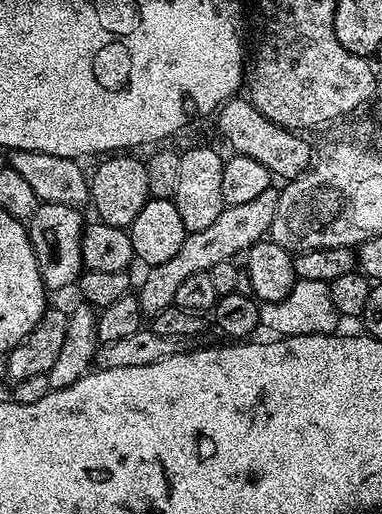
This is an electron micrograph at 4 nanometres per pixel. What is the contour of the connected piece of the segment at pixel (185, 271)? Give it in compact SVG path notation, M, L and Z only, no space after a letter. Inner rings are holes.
M276 190L264 191L247 205L225 207L223 213L219 213L219 217L215 217L215 221L207 225L207 229L188 232L183 245L179 245L179 253L175 253L171 261L163 261L163 265L155 265L144 272L145 280L142 281L141 288L136 288L135 291L142 312L152 317L158 311L174 306L175 292L179 290L179 285L183 285L186 277L191 277L191 273L209 272L215 265L219 265L219 261L240 256L248 251L251 245L266 238L271 229L271 221L275 217L277 197Z

